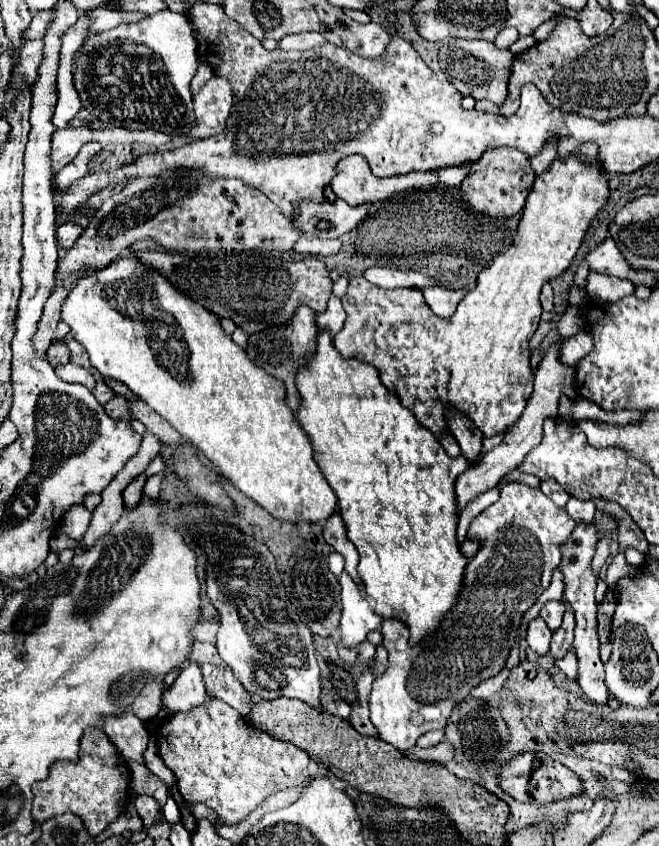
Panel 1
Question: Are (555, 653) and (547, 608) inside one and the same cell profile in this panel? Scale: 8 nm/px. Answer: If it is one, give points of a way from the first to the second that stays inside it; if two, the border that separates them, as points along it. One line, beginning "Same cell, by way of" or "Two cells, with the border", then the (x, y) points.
Two cells, with the border (553, 632), (556, 629), (559, 629), (559, 626), (561, 626), (561, 624), (563, 623), (563, 616), (567, 604)

